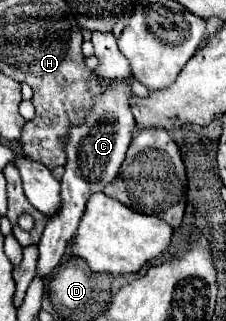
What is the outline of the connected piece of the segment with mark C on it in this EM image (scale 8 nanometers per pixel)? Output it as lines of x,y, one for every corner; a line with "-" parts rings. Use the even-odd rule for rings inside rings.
92,32
92,44
94,44
94,54
100,60
98,66
98,74
112,80
112,86
104,92
100,92
94,100
92,112
88,114
86,122
82,126
70,128
68,130
68,138
64,142
66,146
66,172
62,176
62,208
58,210
56,216
48,218
48,226
42,234
42,240
38,244
38,268
36,268
36,276
48,278
52,274
52,270
60,264
68,242
74,238
74,232
78,228
78,220
82,218
82,212
86,208
86,200
94,194
94,192
102,192
106,184
110,184
112,180
118,178
128,144
132,140
132,132
134,132
134,116
130,112
130,86
126,84
126,80
130,78
130,66
126,56
122,56
122,52
118,50
116,38
112,36
112,32

